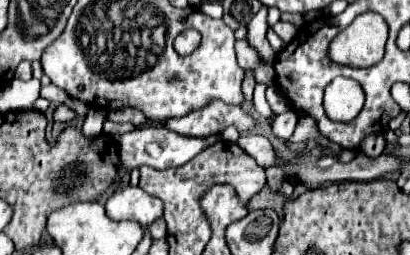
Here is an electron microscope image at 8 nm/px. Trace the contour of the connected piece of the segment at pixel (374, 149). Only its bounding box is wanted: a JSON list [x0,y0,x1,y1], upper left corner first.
[360,133,386,158]

